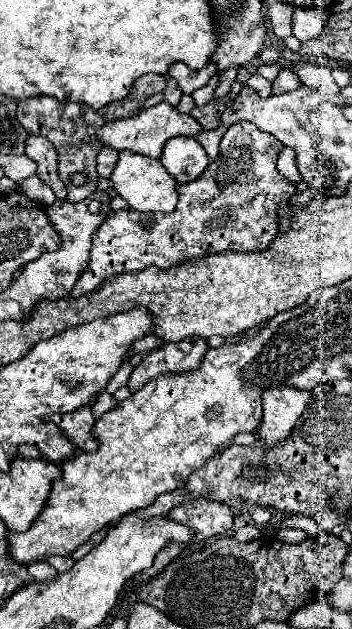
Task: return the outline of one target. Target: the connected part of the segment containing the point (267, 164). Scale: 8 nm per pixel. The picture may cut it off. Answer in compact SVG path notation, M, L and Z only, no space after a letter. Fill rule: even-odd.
M252 123L232 125L222 137L218 157L206 171L196 181L177 186L179 201L172 213L152 215L128 209L112 211L106 217L94 235L84 283L100 283L110 275L140 271L150 265L168 269L190 257L228 249L264 251L278 235L278 205L296 193L296 185L276 169L282 147L278 139L260 133Z

